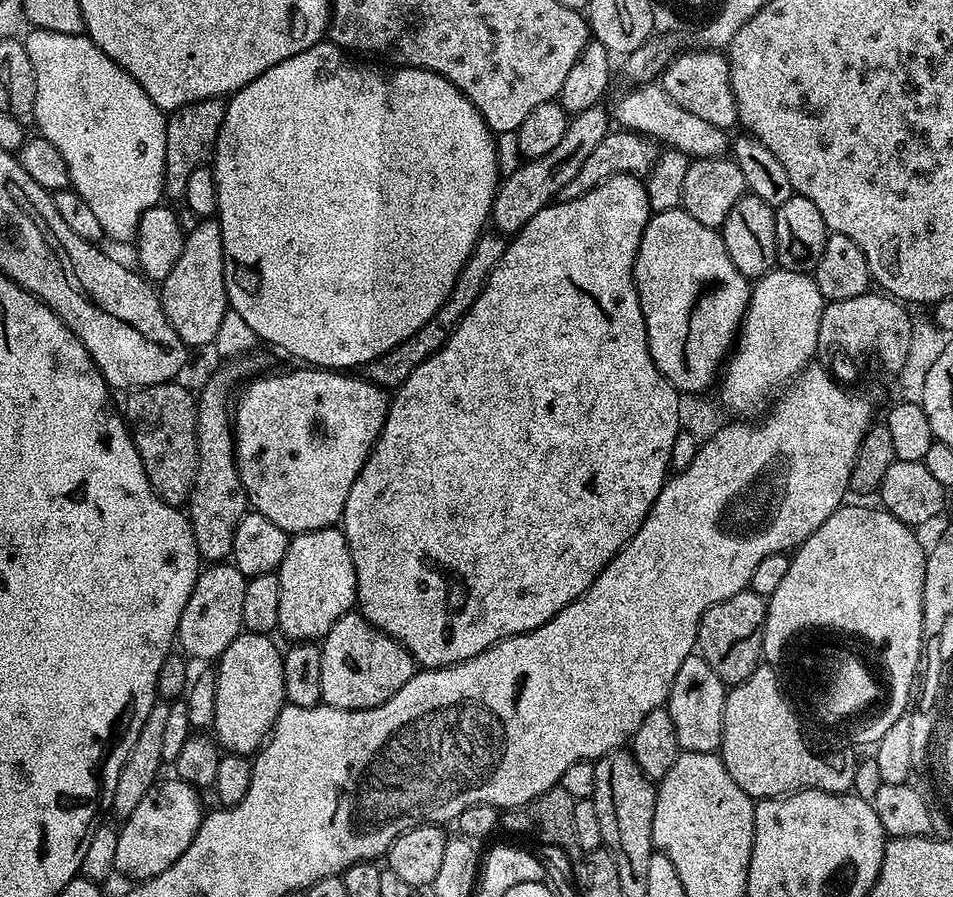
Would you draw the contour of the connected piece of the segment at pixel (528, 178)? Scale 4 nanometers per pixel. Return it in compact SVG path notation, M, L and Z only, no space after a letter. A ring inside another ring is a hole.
M599 104L588 107L582 112L575 113L569 119L566 135L558 142L554 150L544 154L541 159L534 159L521 163L514 174L506 176L497 187L495 202L492 203L491 219L495 227L506 234L520 230L538 210L551 204L566 185L581 172L582 163L594 152L595 147L608 136L612 126L612 116Z

